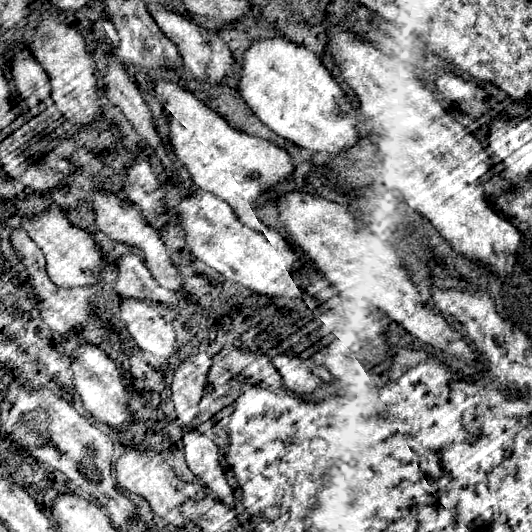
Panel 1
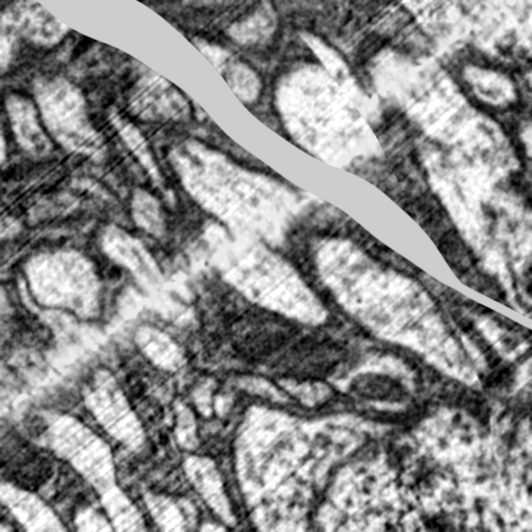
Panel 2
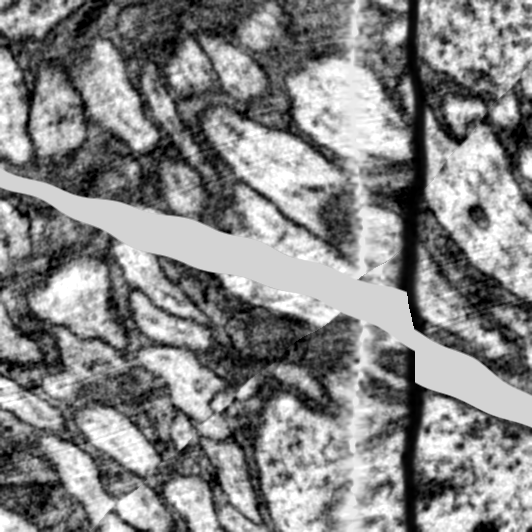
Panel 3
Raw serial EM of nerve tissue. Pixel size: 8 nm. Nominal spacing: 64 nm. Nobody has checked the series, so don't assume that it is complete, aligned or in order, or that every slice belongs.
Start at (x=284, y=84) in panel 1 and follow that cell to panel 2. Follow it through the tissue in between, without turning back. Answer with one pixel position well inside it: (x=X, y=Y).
(x=326, y=114)

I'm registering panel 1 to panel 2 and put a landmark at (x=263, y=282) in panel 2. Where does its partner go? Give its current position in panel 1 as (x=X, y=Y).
(x=268, y=271)

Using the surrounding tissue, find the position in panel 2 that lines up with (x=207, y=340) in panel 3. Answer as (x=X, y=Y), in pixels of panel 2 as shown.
(x=213, y=338)

